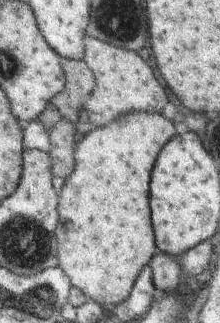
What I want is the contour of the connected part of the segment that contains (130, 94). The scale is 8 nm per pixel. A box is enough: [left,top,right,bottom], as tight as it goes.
[84,35,168,126]

